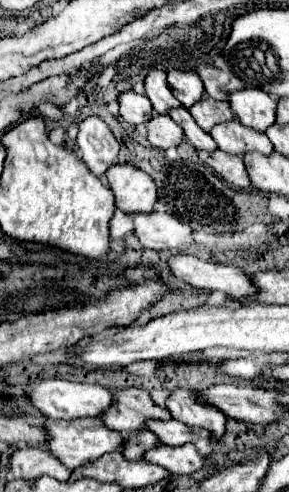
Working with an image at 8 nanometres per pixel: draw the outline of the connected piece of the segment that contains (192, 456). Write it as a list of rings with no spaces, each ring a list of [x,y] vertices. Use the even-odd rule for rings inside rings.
[[[160,445],[144,455],[146,461],[156,463],[172,471],[174,475],[190,475],[206,465],[206,457],[200,455],[200,451],[194,445],[180,445],[180,447],[170,447],[170,445]]]

